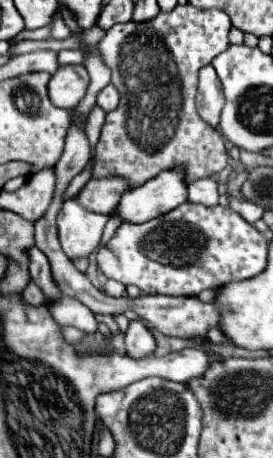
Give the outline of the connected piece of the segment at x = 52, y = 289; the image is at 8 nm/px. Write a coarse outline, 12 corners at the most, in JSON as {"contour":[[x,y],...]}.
{"contour":[[36,245],[26,249],[30,277],[48,303],[62,293],[52,279],[48,257]]}

